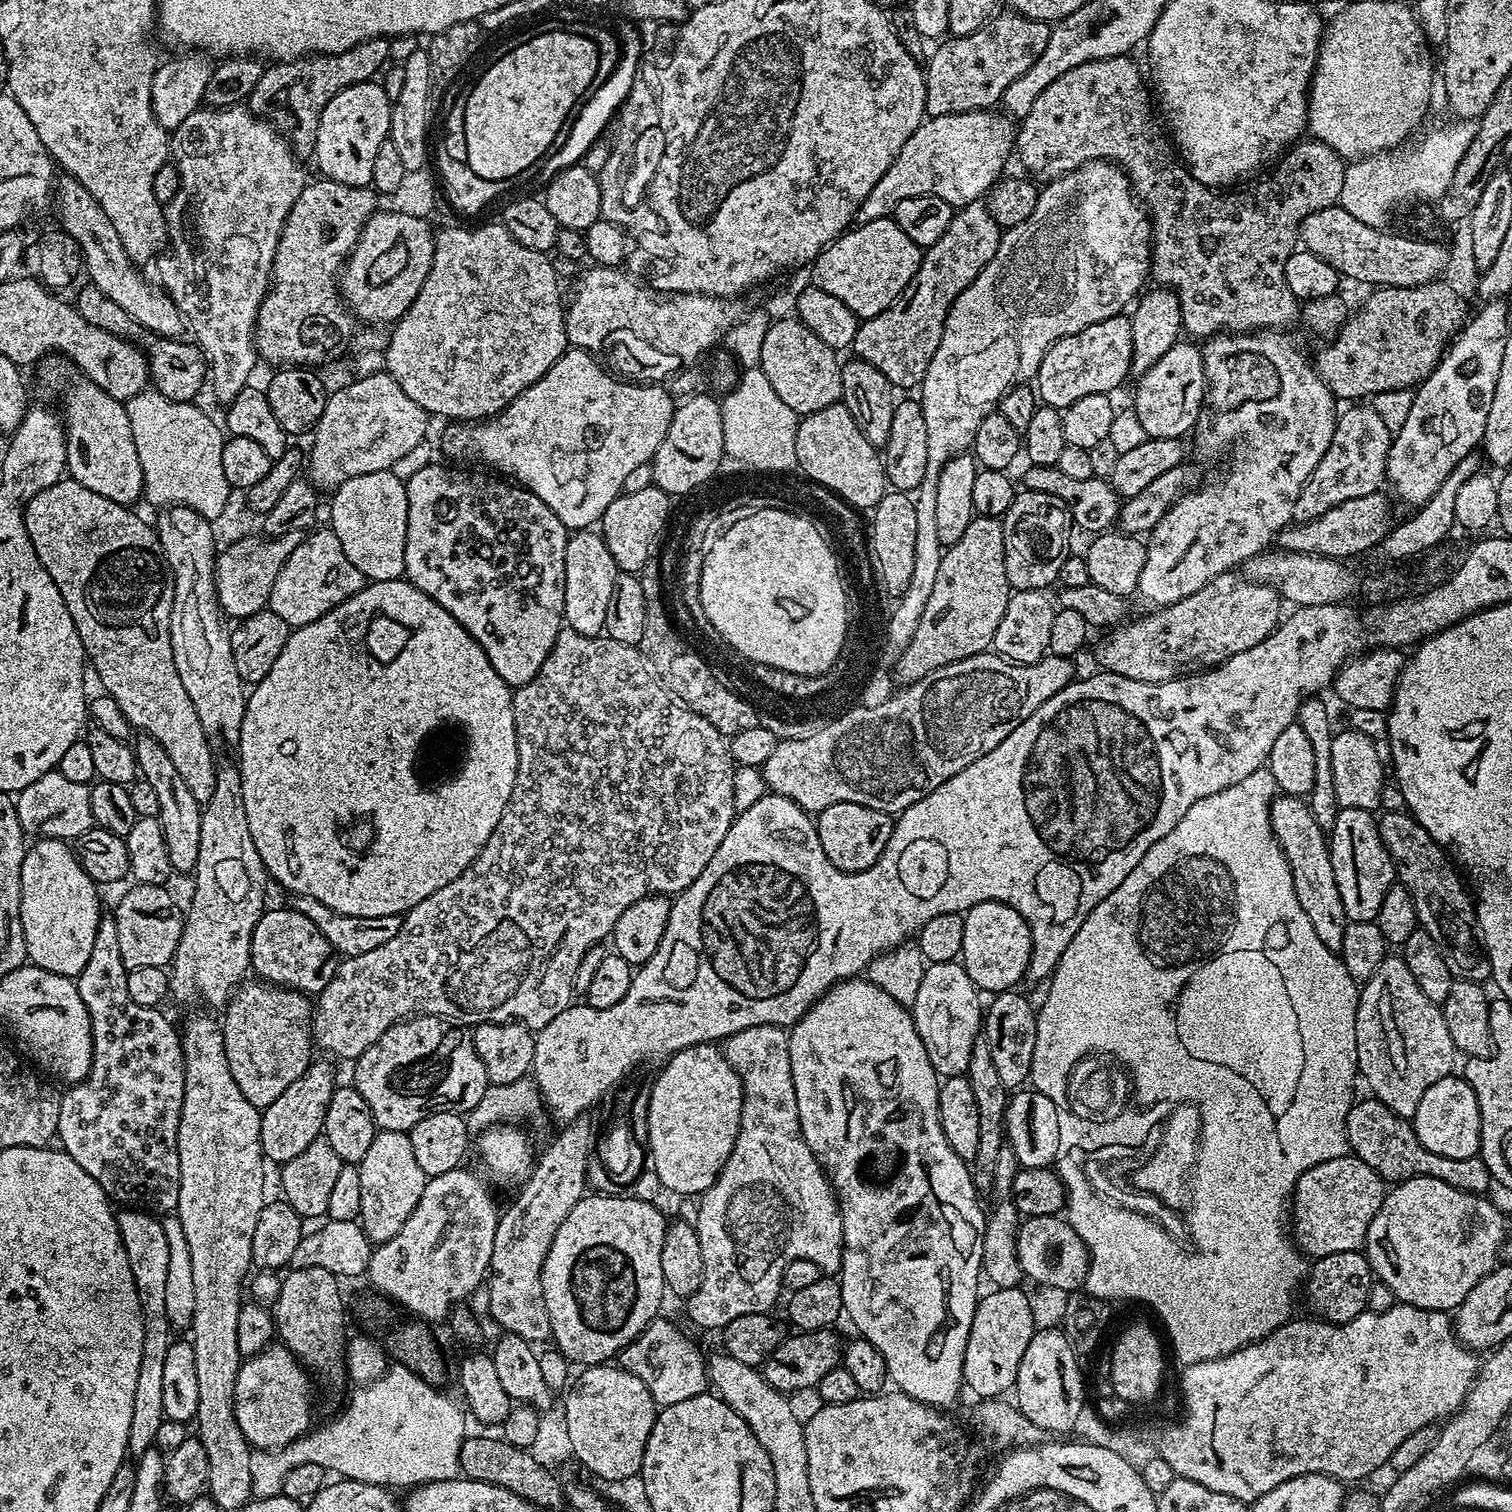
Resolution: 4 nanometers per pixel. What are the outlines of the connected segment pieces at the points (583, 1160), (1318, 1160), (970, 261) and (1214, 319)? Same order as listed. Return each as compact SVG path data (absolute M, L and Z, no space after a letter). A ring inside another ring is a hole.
M582 1115L576 1120L567 1121L561 1127L564 1129L545 1146L544 1153L535 1157L528 1179L519 1185L520 1193L516 1201L500 1212L500 1221L494 1230L494 1254L490 1254L490 1271L486 1277L490 1294L488 1316L496 1319L504 1332L512 1332L529 1342L547 1341L552 1334L550 1314L546 1310L546 1298L542 1290L542 1266L550 1254L550 1244L554 1242L554 1234L558 1234L558 1226L566 1222L566 1214L574 1210L589 1187L588 1166L594 1152L594 1134L592 1136L592 1124L588 1119L587 1115Z
M1265 766L1254 770L1254 774L1242 778L1242 782L1234 782L1234 786L1226 786L1226 790L1218 790L1218 794L1210 794L1210 798L1202 798L1202 802L1194 802L1194 806L1190 806L1190 810L1186 810L1186 814L1182 814L1182 822L1178 822L1178 826L1174 826L1174 830L1170 830L1170 834L1166 834L1166 838L1154 842L1154 846L1150 846L1150 850L1146 850L1142 862L1138 862L1138 866L1134 866L1134 870L1130 870L1130 874L1126 874L1122 886L1118 886L1118 890L1114 890L1114 894L1102 898L1102 902L1098 902L1098 906L1094 906L1094 910L1090 910L1086 922L1082 922L1082 926L1078 926L1078 934L1074 934L1070 946L1066 946L1066 954L1062 954L1055 972L1047 981L1048 993L1044 996L1044 1005L1039 1005L1036 1014L1038 1038L1034 1042L1034 1062L1032 1063L1030 1084L1033 1089L1041 1092L1047 1098L1061 1094L1062 1084L1066 1078L1070 1078L1072 1073L1076 1071L1080 1060L1091 1057L1093 1054L1109 1052L1110 1054L1123 1056L1128 1064L1132 1065L1132 1073L1136 1075L1139 1093L1153 1105L1159 1100L1169 1100L1169 1103L1172 1104L1180 1100L1195 1101L1196 1107L1201 1110L1204 1127L1204 1152L1200 1152L1200 1181L1198 1181L1200 1188L1196 1188L1196 1208L1192 1208L1192 1232L1196 1232L1196 1244L1200 1244L1200 1256L1180 1256L1176 1244L1172 1244L1172 1240L1168 1240L1168 1236L1164 1236L1160 1232L1160 1228L1152 1228L1152 1224L1148 1224L1148 1220L1140 1220L1140 1216L1128 1216L1128 1212L1116 1212L1111 1206L1108 1206L1108 1212L1104 1212L1104 1216L1100 1216L1100 1220L1096 1220L1096 1224L1076 1224L1076 1227L1073 1228L1084 1239L1084 1244L1088 1248L1088 1273L1084 1279L1083 1291L1096 1302L1141 1300L1142 1303L1149 1304L1160 1315L1161 1322L1168 1327L1168 1336L1172 1339L1172 1348L1176 1351L1177 1358L1181 1360L1181 1365L1184 1366L1206 1362L1214 1358L1222 1358L1234 1350L1245 1348L1247 1344L1254 1344L1262 1337L1269 1336L1278 1326L1282 1326L1288 1320L1293 1319L1292 1303L1295 1302L1296 1296L1298 1300L1298 1289L1306 1276L1306 1257L1296 1247L1291 1235L1286 1231L1286 1221L1290 1216L1292 1191L1301 1183L1300 1176L1306 1175L1311 1168L1312 1171L1319 1169L1322 1162L1330 1162L1330 1158L1347 1156L1350 1152L1348 1135L1346 1134L1346 1114L1350 1114L1354 1103L1352 1091L1356 1088L1356 1080L1358 1084L1356 1011L1360 1001L1360 988L1358 987L1358 981L1350 978L1350 974L1343 962L1340 961L1339 955L1331 952L1326 946L1322 946L1318 933L1314 931L1314 926L1310 926L1310 918L1306 918L1306 910L1302 910L1302 906L1298 902L1298 894L1294 894L1294 878L1290 878L1290 866L1278 846L1276 835L1272 833L1270 810L1272 809L1272 801L1276 799L1277 795L1278 789L1274 782L1274 774Z
M977 202L953 211L946 234L934 242L934 246L923 249L920 265L910 278L906 290L882 314L860 321L858 334L854 334L851 351L855 359L865 360L889 379L897 389L919 389L926 378L930 358L942 342L942 330L950 306L978 278L980 271L994 258L1000 245L1002 229L992 217L987 203Z
M1126 55L1082 62L1082 66L1074 66L1070 70L1066 70L1066 74L1062 74L1062 78L1054 78L1054 82L1050 82L1050 86L1046 86L1046 90L1042 90L1042 94L1038 94L1038 98L1034 98L1034 106L1030 106L1030 114L1026 114L1019 121L1018 131L1016 132L1016 143L1014 145L1015 155L1017 157L1020 155L1020 164L1025 168L1023 171L1027 173L1033 181L1047 182L1056 180L1059 176L1064 176L1068 172L1078 170L1078 166L1082 166L1091 160L1107 160L1122 169L1128 176L1130 183L1132 183L1133 193L1135 193L1141 205L1146 209L1148 218L1152 222L1151 279L1153 281L1156 279L1155 283L1157 285L1171 288L1172 291L1176 293L1176 297L1180 303L1181 325L1187 335L1189 332L1192 336L1207 338L1217 334L1243 334L1245 332L1258 332L1261 330L1287 329L1287 324L1292 324L1295 320L1297 323L1302 308L1296 296L1290 294L1290 286L1286 286L1284 263L1286 262L1286 258L1290 258L1292 252L1297 251L1300 223L1310 214L1314 214L1323 208L1331 208L1337 203L1342 189L1342 180L1346 167L1345 161L1341 160L1339 154L1334 150L1330 150L1330 146L1326 146L1320 140L1304 138L1299 142L1293 143L1291 147L1283 153L1279 163L1271 169L1273 172L1270 173L1265 180L1258 181L1253 188L1248 188L1245 192L1207 188L1206 185L1198 182L1189 174L1187 167L1185 167L1181 157L1178 155L1177 149L1174 147L1171 139L1166 135L1161 121L1157 119L1157 117L1157 121L1152 117L1154 100L1150 95L1149 85L1146 83L1146 80L1146 85L1144 85L1144 80L1140 77L1140 68L1132 59L1133 57L1131 55Z

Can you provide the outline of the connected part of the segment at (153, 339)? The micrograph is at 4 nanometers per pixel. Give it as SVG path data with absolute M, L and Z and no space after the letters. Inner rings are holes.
M91 282L85 283L85 288L77 294L74 306L78 314L82 314L86 322L90 322L90 326L98 326L98 330L121 336L143 351L144 357L148 359L148 378L155 391L174 402L192 402L197 399L200 387L203 384L205 387L209 371L204 363L204 355L195 343L188 341L187 344L187 339L184 338L156 336L153 332L146 331L138 322L134 322L134 318L130 318L130 314L126 314L126 310L122 310L122 306L118 306L118 302L110 302L110 298L106 298L106 294L102 294L102 290L98 290L98 286Z

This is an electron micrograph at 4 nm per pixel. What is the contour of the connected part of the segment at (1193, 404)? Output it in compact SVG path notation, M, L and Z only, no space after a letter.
M1177 342L1141 374L1136 383L1136 401L1134 407L1138 414L1138 422L1142 422L1142 430L1146 430L1148 439L1176 439L1186 437L1188 431L1196 424L1196 419L1201 419L1202 409L1206 404L1206 385L1204 382L1204 356L1199 347L1192 344Z

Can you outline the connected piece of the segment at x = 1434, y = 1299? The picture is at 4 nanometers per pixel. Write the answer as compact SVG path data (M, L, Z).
M1412 1176L1389 1187L1378 1214L1374 1214L1374 1222L1370 1222L1362 1249L1372 1267L1373 1277L1390 1286L1399 1303L1435 1312L1459 1308L1466 1294L1498 1267L1504 1251L1504 1216L1499 1206L1491 1204L1488 1198L1484 1194L1463 1192L1429 1176Z

